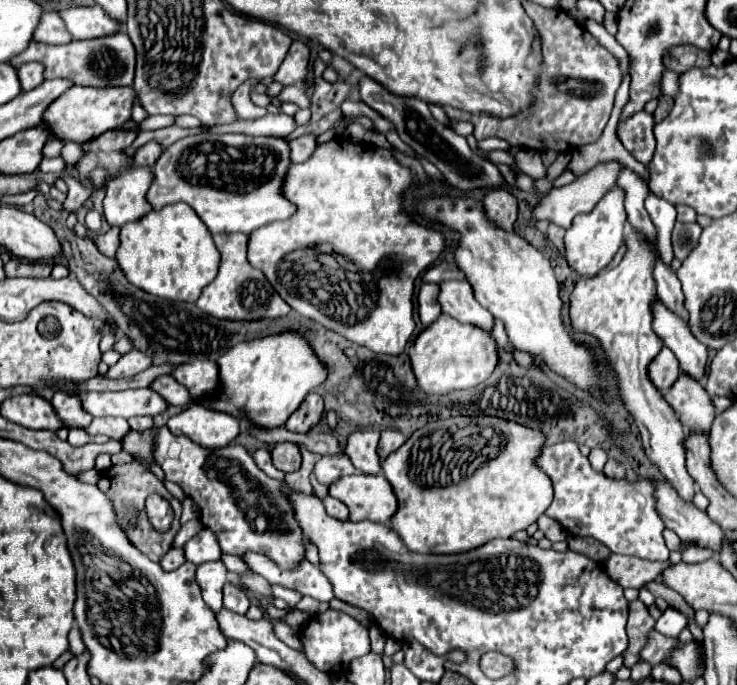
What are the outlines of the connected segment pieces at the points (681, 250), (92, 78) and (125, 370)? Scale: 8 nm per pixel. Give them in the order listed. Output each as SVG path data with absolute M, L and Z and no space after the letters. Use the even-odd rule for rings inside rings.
M675 222L673 228L673 250L675 250L675 258L683 260L685 254L691 252L691 248L695 248L695 244L699 242L702 228L693 222L693 224L683 224L683 222Z
M119 30L111 36L91 38L91 40L71 40L69 44L51 46L41 42L31 42L27 52L9 60L13 68L19 68L23 62L39 62L43 64L45 80L51 78L69 78L75 86L91 86L91 88L123 88L133 84L135 72L135 48L125 30Z
M131 350L129 354L123 354L121 360L119 360L115 366L109 368L107 376L109 376L109 378L135 376L135 374L139 374L141 370L147 370L151 364L153 364L153 360L151 360L147 354L143 354L143 352L139 352L139 350Z

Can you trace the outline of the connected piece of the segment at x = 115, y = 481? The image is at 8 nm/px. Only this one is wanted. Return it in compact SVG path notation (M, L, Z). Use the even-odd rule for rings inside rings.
M131 462L131 464L123 464L123 466L113 466L113 468L105 470L105 472L101 474L99 488L113 500L115 510L117 510L117 514L119 514L119 524L127 530L129 540L131 540L141 552L145 552L153 562L161 562L161 558L171 550L175 534L181 530L181 522L179 522L179 518L181 518L181 502L165 488L165 484L163 484L155 474L147 472L139 462ZM153 492L157 492L157 494L161 494L163 498L167 498L167 500L171 502L173 510L175 510L175 522L173 522L173 526L171 526L171 530L169 530L167 534L155 532L155 530L151 528L151 524L147 522L145 498L147 498L149 494L153 494Z

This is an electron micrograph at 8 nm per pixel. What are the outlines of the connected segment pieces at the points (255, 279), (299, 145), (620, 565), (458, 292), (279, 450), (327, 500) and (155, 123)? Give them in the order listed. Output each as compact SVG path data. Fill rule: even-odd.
M219 234L213 236L215 248L221 254L221 264L215 280L203 288L197 306L215 318L229 318L229 320L259 320L259 318L281 318L289 314L289 306L283 298L271 288L269 280L263 272L251 268L247 260L247 234Z
M303 134L295 140L291 140L289 146L291 146L291 162L305 162L307 158L311 158L315 148L319 146L317 134Z
M611 554L609 560L603 566L605 566L607 574L613 576L613 580L619 582L623 588L641 588L643 584L647 584L647 582L655 580L657 576L661 576L673 564L669 560L649 562L649 560Z
M447 280L439 286L439 304L443 308L443 314L449 314L463 324L475 324L485 332L493 332L495 318L475 300L475 294L471 292L471 284L467 280Z
M281 442L271 452L273 464L281 472L295 472L301 466L301 450L295 442Z
M325 496L323 498L323 504L325 504L325 510L333 516L333 518L337 518L337 520L347 520L347 506L341 502L341 500L335 500L333 496Z
M147 116L141 124L137 124L137 128L141 130L153 130L153 128L165 128L173 124L173 116Z

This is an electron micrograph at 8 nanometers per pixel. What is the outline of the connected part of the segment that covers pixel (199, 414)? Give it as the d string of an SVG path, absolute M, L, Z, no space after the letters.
M195 402L181 414L169 418L167 428L175 436L187 436L203 448L227 446L241 432L237 418L215 410L205 410L205 406Z

